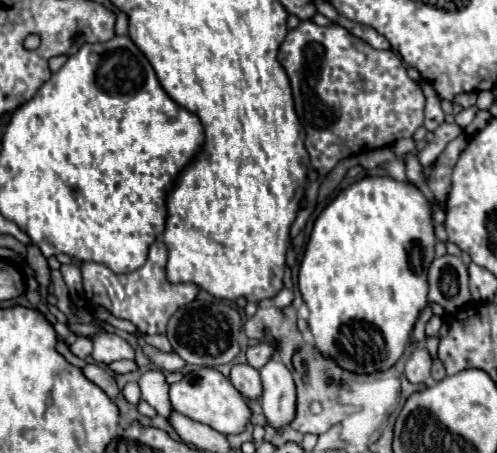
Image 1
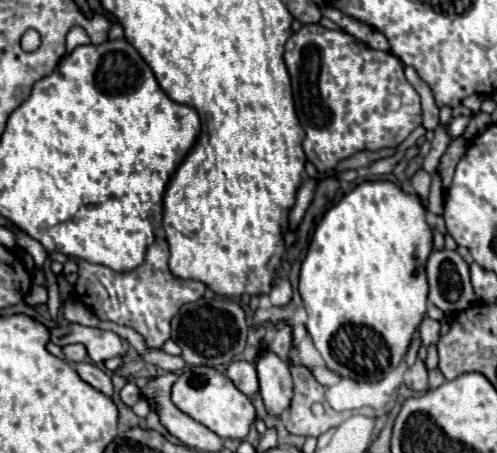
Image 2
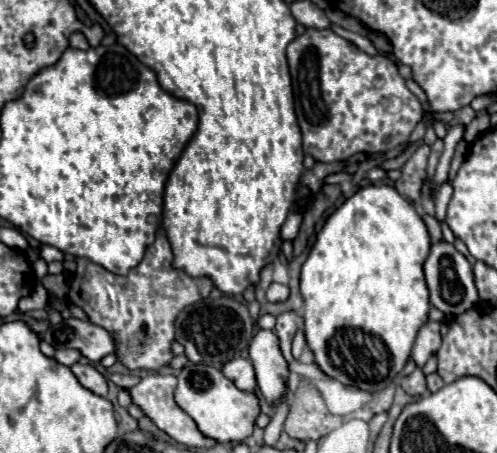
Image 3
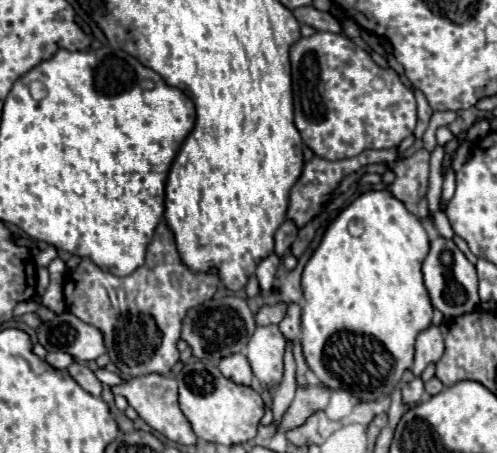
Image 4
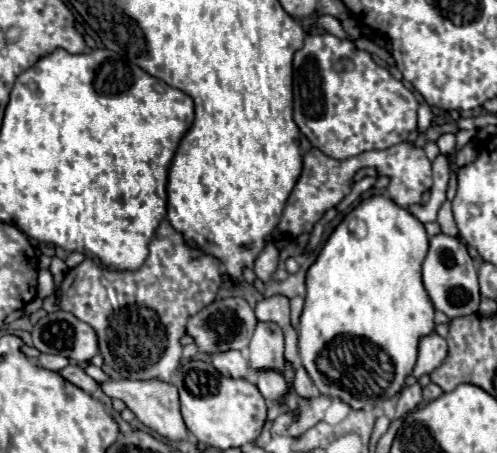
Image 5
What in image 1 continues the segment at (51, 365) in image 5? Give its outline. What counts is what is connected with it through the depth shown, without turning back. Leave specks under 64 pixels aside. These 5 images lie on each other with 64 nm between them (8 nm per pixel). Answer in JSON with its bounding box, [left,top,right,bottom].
[68,336,92,358]

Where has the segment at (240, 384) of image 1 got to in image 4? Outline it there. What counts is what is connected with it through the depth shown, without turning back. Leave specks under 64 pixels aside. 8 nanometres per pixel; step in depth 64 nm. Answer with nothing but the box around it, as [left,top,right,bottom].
[218,354,252,384]

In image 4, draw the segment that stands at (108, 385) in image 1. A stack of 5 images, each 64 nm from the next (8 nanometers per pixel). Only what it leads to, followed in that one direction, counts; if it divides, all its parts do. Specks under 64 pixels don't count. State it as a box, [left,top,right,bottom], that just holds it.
[68,362,102,396]

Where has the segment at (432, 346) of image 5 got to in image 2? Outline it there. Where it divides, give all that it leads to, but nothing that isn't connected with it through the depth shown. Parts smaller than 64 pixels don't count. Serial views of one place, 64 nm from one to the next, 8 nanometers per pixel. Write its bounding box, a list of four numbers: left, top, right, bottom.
[418,318,440,360]

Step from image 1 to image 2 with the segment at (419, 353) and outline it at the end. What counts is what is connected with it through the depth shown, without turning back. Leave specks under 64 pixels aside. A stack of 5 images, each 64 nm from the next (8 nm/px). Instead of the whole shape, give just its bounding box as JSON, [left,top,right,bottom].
[404,360,428,392]

